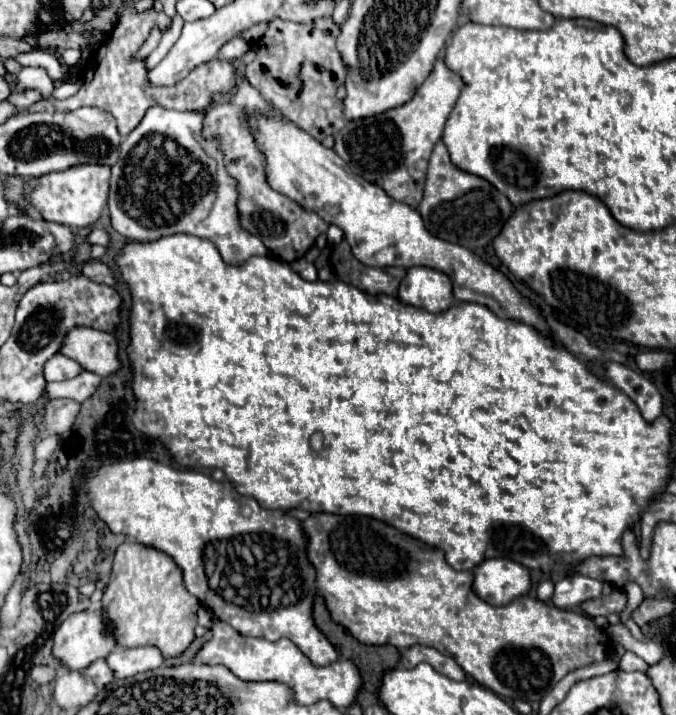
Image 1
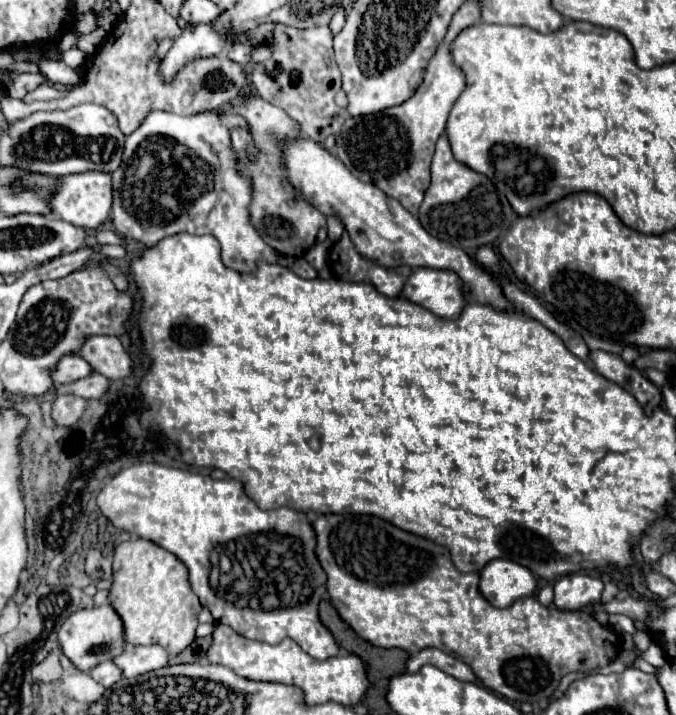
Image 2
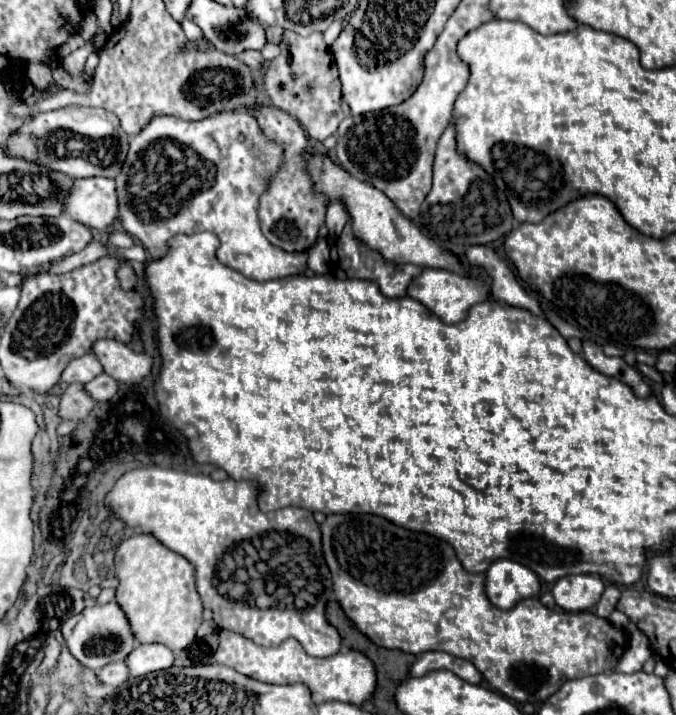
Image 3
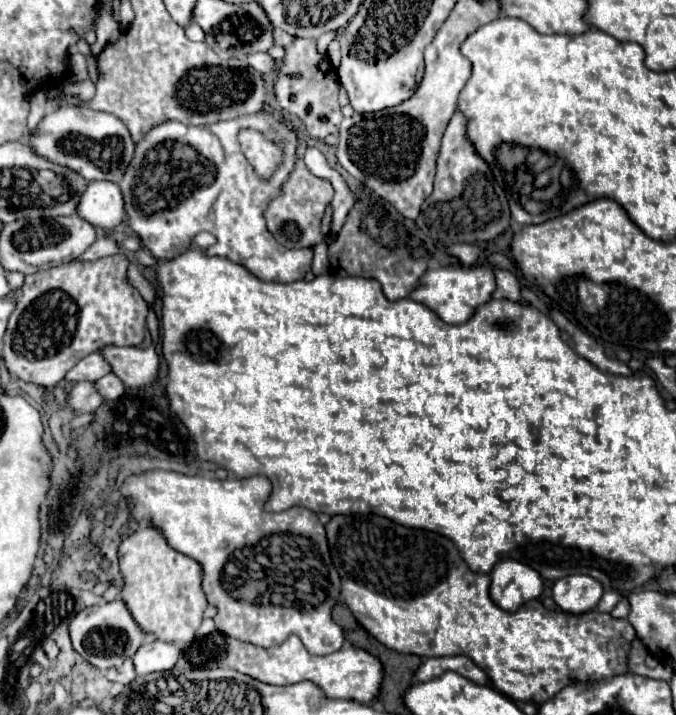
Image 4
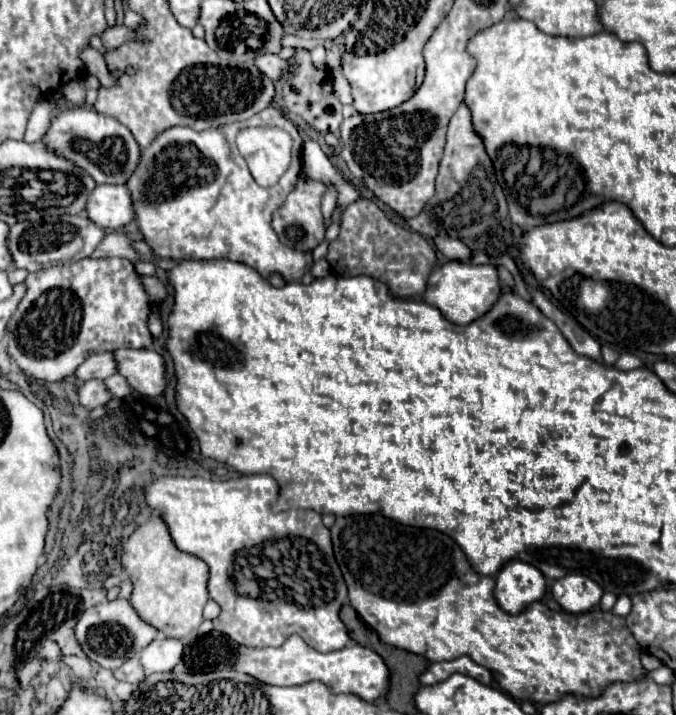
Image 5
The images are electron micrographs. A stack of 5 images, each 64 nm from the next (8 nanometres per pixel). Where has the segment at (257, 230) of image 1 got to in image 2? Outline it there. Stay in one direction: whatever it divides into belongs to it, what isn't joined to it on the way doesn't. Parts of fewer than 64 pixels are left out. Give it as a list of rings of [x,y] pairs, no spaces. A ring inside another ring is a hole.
[[[258,94],[244,96],[238,104],[232,104],[228,108],[218,110],[218,114],[238,114],[246,118],[250,128],[234,128],[230,130],[230,140],[234,152],[238,158],[238,172],[250,180],[252,186],[252,202],[248,206],[252,226],[260,232],[260,236],[270,236],[266,240],[268,246],[276,248],[280,256],[302,256],[306,250],[316,242],[316,234],[320,228],[326,226],[326,218],[308,202],[302,198],[296,198],[294,190],[290,186],[282,184],[280,174],[280,142],[286,138],[300,136],[300,128],[294,120],[288,118],[288,114],[270,102],[262,100]],[[256,158],[256,160],[250,160]]]

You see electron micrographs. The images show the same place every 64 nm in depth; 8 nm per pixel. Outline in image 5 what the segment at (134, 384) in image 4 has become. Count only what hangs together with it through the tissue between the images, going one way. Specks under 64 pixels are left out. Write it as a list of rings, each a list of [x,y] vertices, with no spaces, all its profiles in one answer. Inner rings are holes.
[[[120,348],[114,350],[114,360],[118,374],[122,374],[128,384],[146,396],[162,394],[166,386],[164,360],[152,348]]]

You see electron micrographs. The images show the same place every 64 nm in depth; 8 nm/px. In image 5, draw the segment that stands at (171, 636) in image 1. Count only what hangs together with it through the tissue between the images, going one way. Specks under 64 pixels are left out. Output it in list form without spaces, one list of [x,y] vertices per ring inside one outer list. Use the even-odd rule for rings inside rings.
[[[152,514],[152,518],[146,524],[138,526],[136,532],[122,544],[122,568],[132,580],[134,590],[130,594],[130,604],[138,612],[138,616],[146,624],[152,624],[160,634],[168,638],[178,638],[185,645],[192,644],[198,636],[198,627],[202,622],[202,610],[208,602],[208,590],[206,590],[208,566],[200,558],[190,556],[174,546],[170,532],[158,514]]]

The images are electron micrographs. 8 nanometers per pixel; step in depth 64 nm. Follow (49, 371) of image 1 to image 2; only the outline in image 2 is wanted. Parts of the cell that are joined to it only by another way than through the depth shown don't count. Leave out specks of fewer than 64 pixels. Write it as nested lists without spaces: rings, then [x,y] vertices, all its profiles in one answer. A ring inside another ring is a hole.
[[[68,354],[62,356],[58,360],[58,364],[52,368],[50,376],[54,380],[54,384],[62,384],[62,382],[74,382],[78,378],[84,378],[92,374],[92,368],[86,360],[82,360],[78,354]]]

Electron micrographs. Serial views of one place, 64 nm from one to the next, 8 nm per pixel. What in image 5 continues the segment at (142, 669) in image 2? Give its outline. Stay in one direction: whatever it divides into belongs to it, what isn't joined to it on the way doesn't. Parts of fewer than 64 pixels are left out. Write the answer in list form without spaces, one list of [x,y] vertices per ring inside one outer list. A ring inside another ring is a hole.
[[[156,638],[148,648],[140,652],[140,664],[144,674],[150,676],[154,672],[170,672],[182,658],[182,642],[174,638]]]

